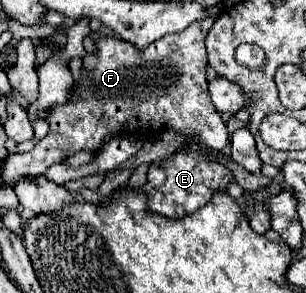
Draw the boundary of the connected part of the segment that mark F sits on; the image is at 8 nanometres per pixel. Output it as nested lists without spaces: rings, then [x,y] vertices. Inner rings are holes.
[[[214,20],[198,22],[198,26],[190,26],[182,34],[170,34],[138,50],[130,42],[122,42],[120,38],[100,38],[96,42],[96,50],[84,56],[84,74],[72,88],[72,96],[66,104],[56,104],[52,108],[44,108],[46,122],[50,124],[50,132],[42,138],[30,152],[24,154],[24,174],[42,174],[52,164],[66,160],[68,156],[86,150],[98,152],[106,144],[106,136],[110,134],[132,134],[136,132],[142,138],[154,138],[166,130],[174,130],[186,136],[186,140],[198,140],[208,150],[222,152],[228,144],[228,128],[220,118],[220,112],[214,110],[214,104],[208,94],[208,58],[206,58],[206,34]]]

